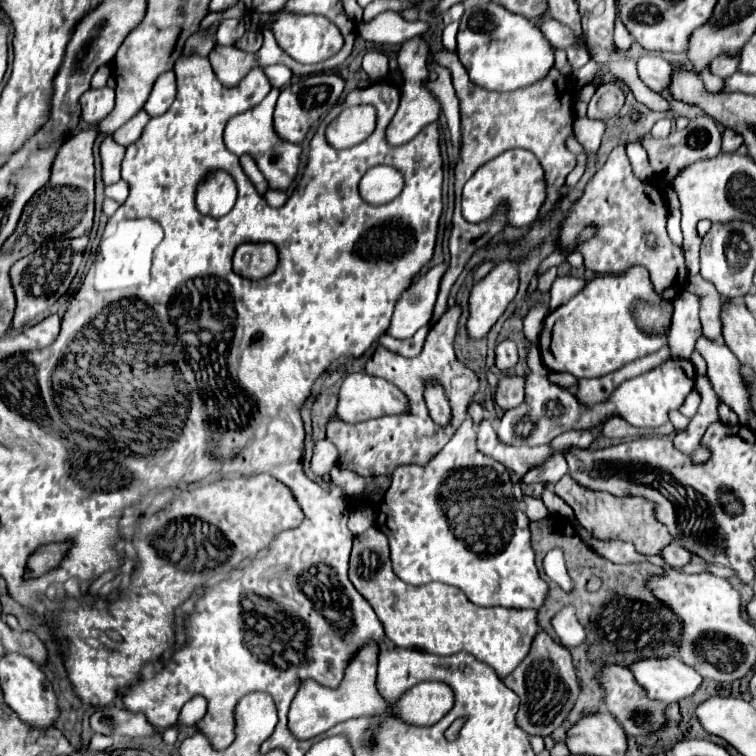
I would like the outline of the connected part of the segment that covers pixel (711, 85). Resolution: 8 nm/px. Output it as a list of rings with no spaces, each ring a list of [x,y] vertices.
[[[704,68],[704,70],[700,72],[700,76],[702,76],[704,84],[708,86],[708,90],[712,90],[712,92],[720,90],[720,86],[722,86],[722,78],[718,78],[716,74],[712,74],[712,72],[710,72],[710,68]]]

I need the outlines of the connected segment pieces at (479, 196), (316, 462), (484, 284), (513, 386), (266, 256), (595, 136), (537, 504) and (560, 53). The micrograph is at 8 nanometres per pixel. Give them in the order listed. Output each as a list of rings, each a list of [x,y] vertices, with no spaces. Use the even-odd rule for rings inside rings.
[[[506,150],[500,156],[486,162],[482,168],[476,170],[465,184],[462,195],[462,214],[471,223],[489,220],[494,216],[496,206],[506,203],[510,207],[508,212],[508,224],[510,226],[530,226],[532,220],[538,216],[540,206],[546,200],[546,178],[544,168],[536,160],[536,156],[528,150]],[[484,182],[488,186],[484,186]]]
[[[318,440],[314,446],[314,456],[312,456],[312,472],[318,476],[326,476],[330,474],[330,470],[336,466],[338,462],[338,450],[332,442]]]
[[[504,260],[496,264],[486,278],[474,284],[474,290],[470,294],[468,318],[470,338],[482,338],[488,334],[488,330],[504,314],[506,306],[516,296],[518,278],[518,262]]]
[[[506,376],[498,384],[495,400],[499,407],[508,410],[519,406],[525,399],[525,378],[520,376]]]
[[[244,242],[234,252],[233,270],[248,280],[262,280],[276,270],[278,250],[272,242]]]
[[[576,118],[576,124],[574,124],[574,134],[576,134],[578,142],[580,142],[588,152],[596,152],[596,150],[598,150],[604,130],[606,130],[604,120],[592,122],[590,118]]]
[[[524,496],[524,502],[526,502],[526,514],[528,514],[530,520],[538,522],[538,520],[544,520],[544,518],[550,516],[550,512],[548,512],[548,508],[544,506],[542,500],[536,500],[536,498],[532,498],[532,496]]]
[[[561,49],[555,51],[555,67],[560,71],[561,74],[570,75],[572,68],[568,62],[566,52]]]

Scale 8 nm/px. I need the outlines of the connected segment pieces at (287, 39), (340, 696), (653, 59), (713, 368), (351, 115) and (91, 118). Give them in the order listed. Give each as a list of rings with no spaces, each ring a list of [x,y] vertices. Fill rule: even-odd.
[[[290,12],[252,13],[246,19],[247,30],[258,30],[270,26],[280,48],[300,64],[316,64],[328,60],[342,48],[342,34],[340,30],[324,16],[318,14],[290,14]],[[271,18],[275,21],[271,23]],[[262,21],[262,23],[261,23]]]
[[[370,642],[354,656],[354,660],[350,662],[348,670],[346,670],[342,684],[336,690],[320,688],[320,684],[316,684],[316,682],[304,682],[298,690],[298,696],[294,698],[294,702],[290,706],[290,712],[288,712],[290,732],[300,740],[308,740],[308,738],[314,738],[314,736],[330,730],[332,726],[346,722],[350,718],[382,714],[388,706],[376,690],[376,662],[378,662],[376,644]]]
[[[650,54],[638,60],[638,74],[648,88],[654,92],[664,92],[672,80],[672,66],[662,56]]]
[[[704,336],[698,338],[696,350],[708,364],[710,382],[718,384],[714,386],[716,394],[738,414],[740,424],[746,426],[752,416],[752,394],[748,392],[740,360],[736,360],[736,356],[722,342],[712,342]]]
[[[350,106],[328,126],[326,138],[336,150],[344,150],[366,140],[376,128],[376,108],[366,106]]]
[[[104,86],[100,90],[88,90],[80,96],[82,120],[88,124],[102,122],[114,108],[114,90]]]

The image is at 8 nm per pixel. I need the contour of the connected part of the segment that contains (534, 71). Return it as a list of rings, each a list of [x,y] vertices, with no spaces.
[[[476,2],[474,8],[464,10],[456,54],[468,70],[470,80],[494,92],[512,92],[530,86],[554,66],[554,46],[544,40],[540,28],[526,16],[508,12],[504,6],[492,2]]]

